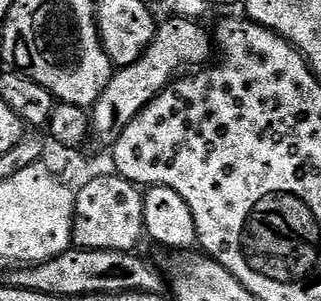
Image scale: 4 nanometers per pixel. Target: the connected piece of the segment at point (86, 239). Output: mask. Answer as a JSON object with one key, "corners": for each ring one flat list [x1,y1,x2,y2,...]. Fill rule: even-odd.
{"corners":[[103,175,75,193,77,207,73,216,73,245,91,251,134,252,146,236,142,190,126,177]]}

